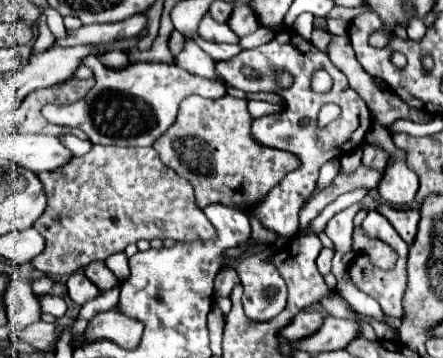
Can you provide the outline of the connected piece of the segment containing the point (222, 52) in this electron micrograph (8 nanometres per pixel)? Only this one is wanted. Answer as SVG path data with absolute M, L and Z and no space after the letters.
M195 35L195 39L197 39L197 43L201 45L201 49L203 49L205 53L209 53L215 61L229 61L229 59L233 59L233 57L241 51L241 47L239 47L239 45L209 43L209 41L203 41L199 35Z

